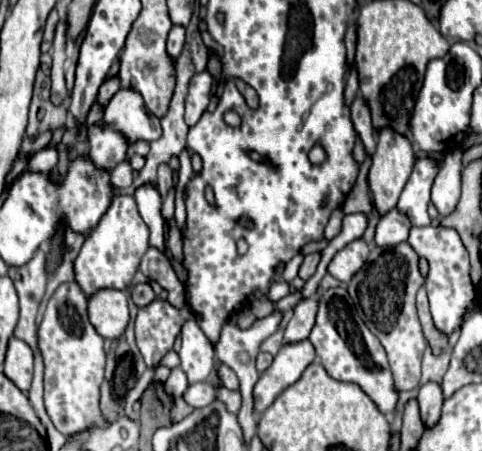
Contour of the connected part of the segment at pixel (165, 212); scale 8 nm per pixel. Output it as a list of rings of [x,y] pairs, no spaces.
[[[172,187],[162,203],[162,216],[165,221],[174,218],[175,210],[175,188]]]

